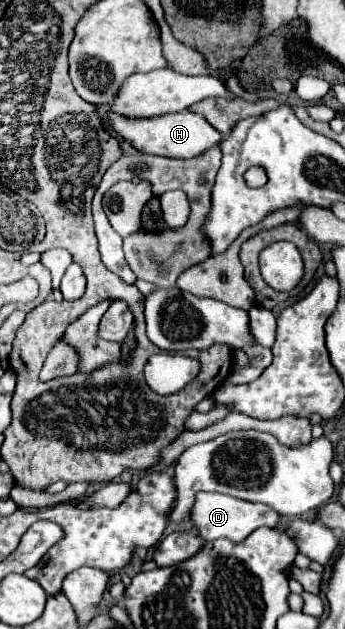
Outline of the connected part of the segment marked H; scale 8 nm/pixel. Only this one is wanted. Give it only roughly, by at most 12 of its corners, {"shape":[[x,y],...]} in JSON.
{"shape":[[190,110],[128,118],[108,112],[138,152],[192,158],[222,134]]}

